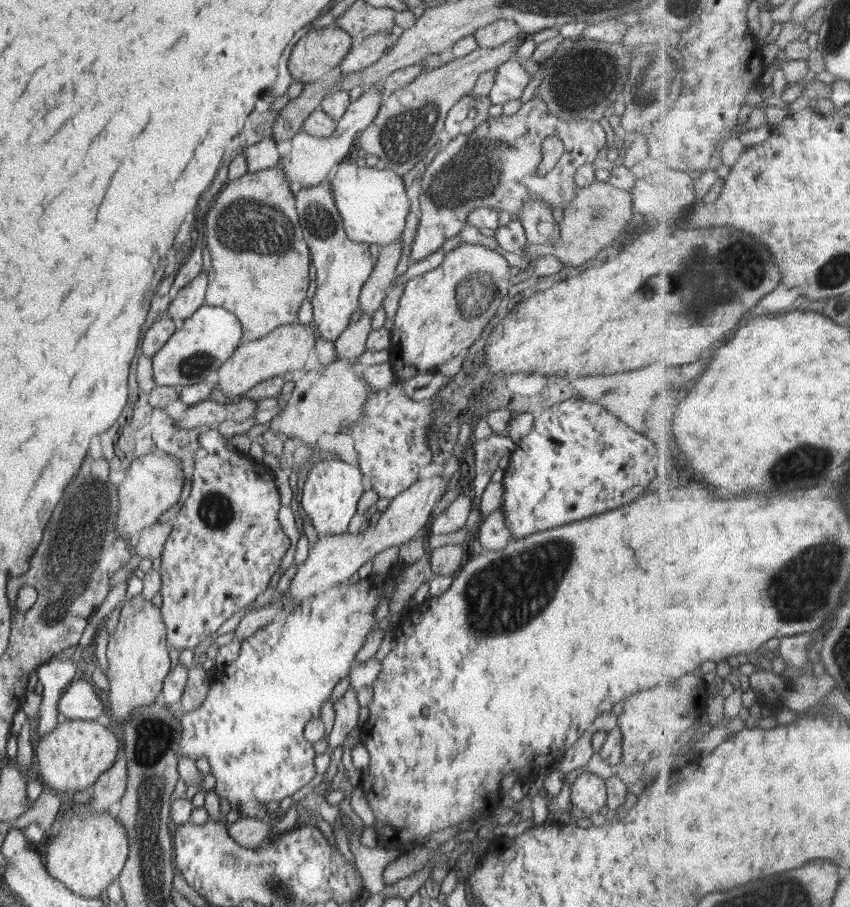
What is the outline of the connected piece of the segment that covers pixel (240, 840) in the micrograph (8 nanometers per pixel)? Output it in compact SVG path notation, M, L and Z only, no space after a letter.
M243 817L230 824L227 831L240 846L252 850L252 848L257 849L260 843L268 838L268 832L271 832L272 825L273 823L267 819Z

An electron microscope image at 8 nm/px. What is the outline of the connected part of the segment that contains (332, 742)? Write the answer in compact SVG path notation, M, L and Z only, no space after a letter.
M348 687L344 696L340 698L333 707L335 708L335 723L327 738L327 745L330 748L342 746L348 733L357 725L360 706L357 700L357 693L352 687Z

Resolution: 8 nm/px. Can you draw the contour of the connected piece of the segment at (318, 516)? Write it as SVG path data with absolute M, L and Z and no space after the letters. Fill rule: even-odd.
M328 455L315 459L314 466L304 484L300 502L320 536L347 532L348 524L358 508L358 501L365 492L360 472L361 470L358 470L356 466L350 466L342 460L333 460Z

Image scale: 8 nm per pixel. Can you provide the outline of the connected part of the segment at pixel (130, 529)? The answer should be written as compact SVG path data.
M148 453L132 461L126 477L117 486L120 503L115 531L120 538L138 536L145 528L155 524L168 508L179 502L184 488L184 473L181 469L180 461L172 455Z

